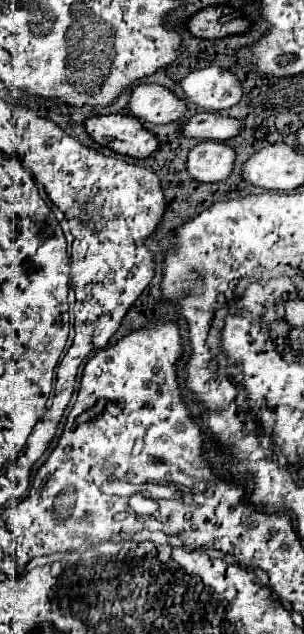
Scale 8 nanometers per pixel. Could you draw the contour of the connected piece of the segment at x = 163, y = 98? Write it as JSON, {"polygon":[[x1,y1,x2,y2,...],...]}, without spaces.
{"polygon":[[138,84,128,98,128,110,140,122,168,124,180,118,186,106,160,84]]}

